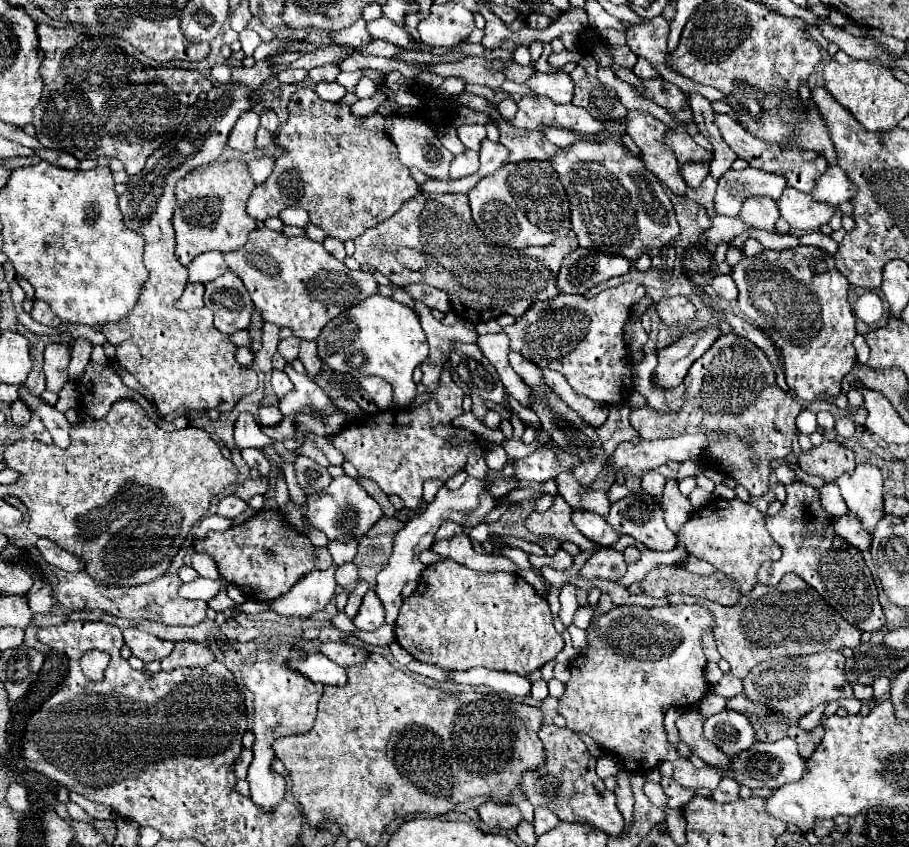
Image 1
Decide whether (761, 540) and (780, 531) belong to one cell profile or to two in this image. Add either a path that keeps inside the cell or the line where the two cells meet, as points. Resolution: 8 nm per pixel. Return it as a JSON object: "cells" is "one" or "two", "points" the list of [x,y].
{"cells":"two","points":[[757,583],[757,575],[761,567],[765,563],[769,563],[769,561],[778,561],[782,555],[778,543],[768,532],[766,526],[767,516]]}

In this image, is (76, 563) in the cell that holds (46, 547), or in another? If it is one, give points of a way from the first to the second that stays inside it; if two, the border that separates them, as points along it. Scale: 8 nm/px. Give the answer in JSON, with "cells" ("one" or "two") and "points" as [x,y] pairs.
{"cells":"one","points":[[58,562]]}

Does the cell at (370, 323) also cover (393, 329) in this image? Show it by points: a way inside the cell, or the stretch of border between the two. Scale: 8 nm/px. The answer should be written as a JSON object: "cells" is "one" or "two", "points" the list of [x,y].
{"cells":"one","points":[[382,324]]}

